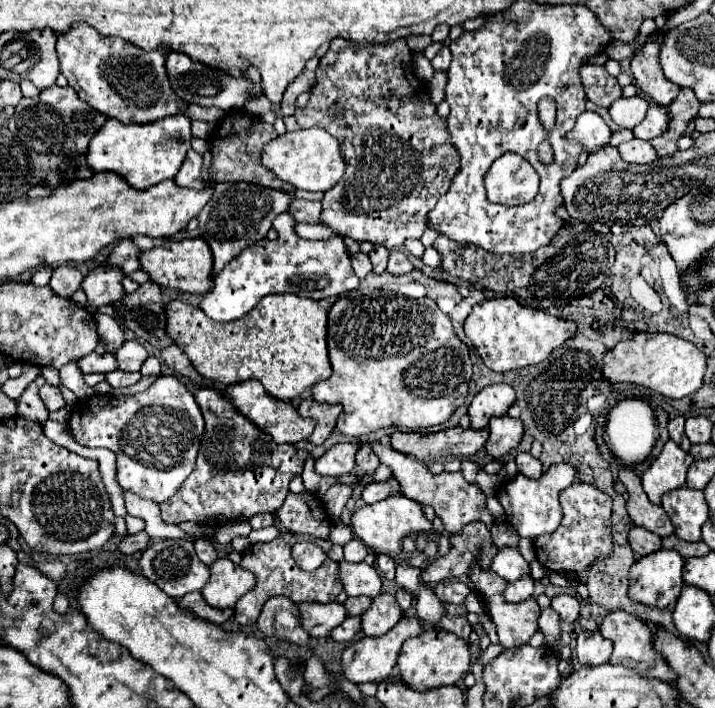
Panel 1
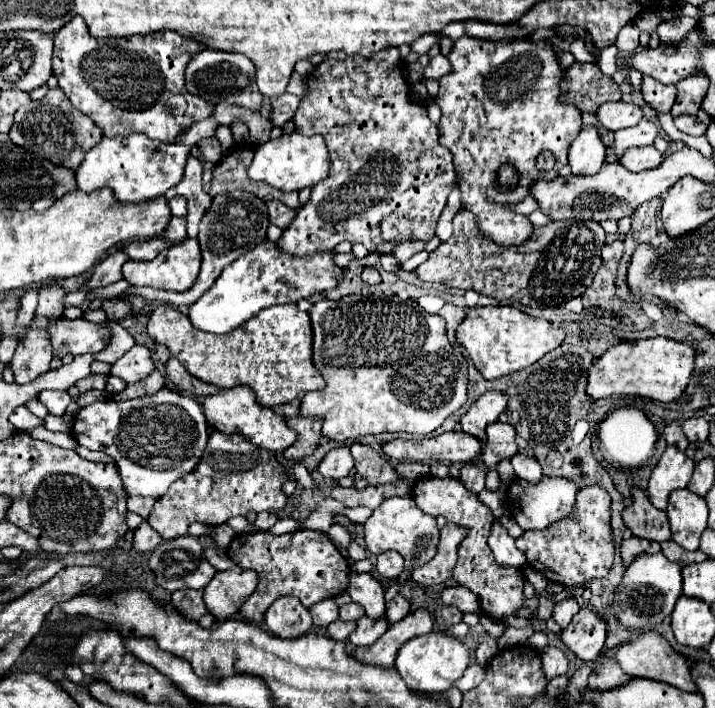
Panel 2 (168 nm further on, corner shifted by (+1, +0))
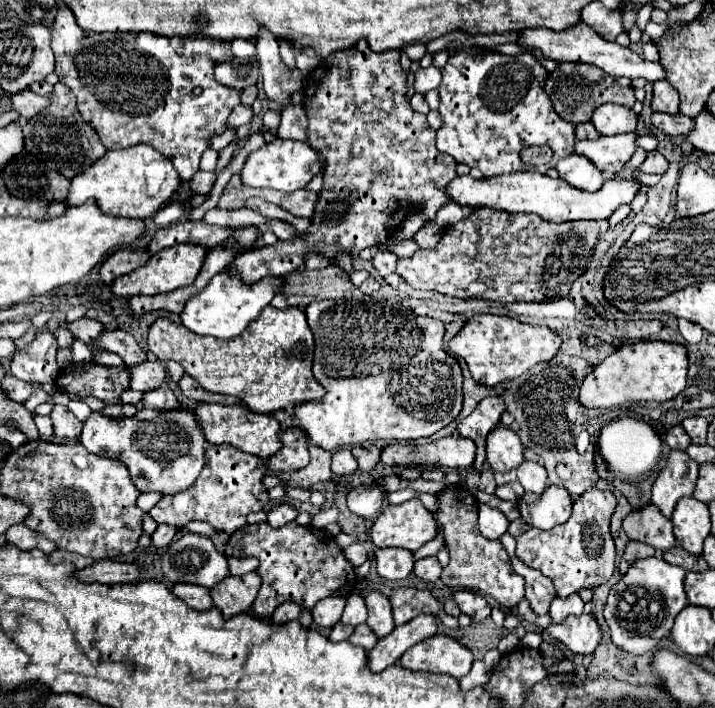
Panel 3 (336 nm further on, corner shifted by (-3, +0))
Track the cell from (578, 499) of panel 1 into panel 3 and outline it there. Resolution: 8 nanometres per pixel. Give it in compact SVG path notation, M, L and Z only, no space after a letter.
M589 489L579 495L573 503L573 513L567 523L555 525L549 531L529 529L517 537L517 555L529 567L539 569L547 575L559 597L567 597L577 593L583 587L597 587L611 579L615 571L615 543L609 533L609 519L615 511L617 499L611 491Z

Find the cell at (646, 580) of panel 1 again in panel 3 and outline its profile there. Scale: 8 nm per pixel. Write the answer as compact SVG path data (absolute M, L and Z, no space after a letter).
M647 557L633 563L629 571L619 579L619 583L611 589L603 611L611 627L613 643L633 655L653 651L659 641L671 633L677 613L687 605L687 595L683 589L685 575L687 571L683 567L669 565L661 557Z

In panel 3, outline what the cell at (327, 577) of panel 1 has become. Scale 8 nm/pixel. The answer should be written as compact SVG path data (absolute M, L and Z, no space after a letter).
M295 521L279 529L269 527L269 523L245 525L229 537L225 555L259 559L257 573L263 579L263 585L253 603L253 611L263 619L269 619L277 605L285 601L295 601L305 609L313 609L317 601L333 595L345 597L357 587L353 565L345 559L341 547L325 529L313 525L301 527Z

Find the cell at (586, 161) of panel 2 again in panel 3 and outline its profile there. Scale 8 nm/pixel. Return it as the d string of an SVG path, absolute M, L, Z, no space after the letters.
M569 155L557 163L559 177L571 183L577 189L587 189L587 191L597 191L603 185L603 173L593 165L591 159L583 155Z

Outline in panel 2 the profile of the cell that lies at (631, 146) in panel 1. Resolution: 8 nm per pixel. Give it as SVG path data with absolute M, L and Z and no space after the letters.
M633 147L621 157L621 165L627 167L629 171L645 171L645 169L655 169L657 165L663 163L663 155L653 147Z

